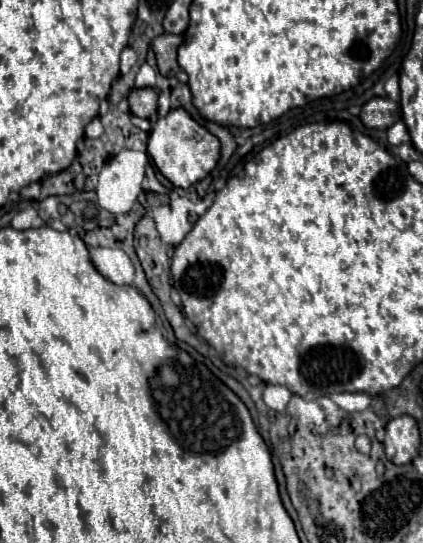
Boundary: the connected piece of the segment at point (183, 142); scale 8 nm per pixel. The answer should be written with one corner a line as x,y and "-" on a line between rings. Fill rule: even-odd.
183,108
171,110
165,118
157,118
151,122
147,154
151,156
157,170
173,184
183,190
203,180
219,160
219,140
199,126
-
199,136
199,140
195,140

